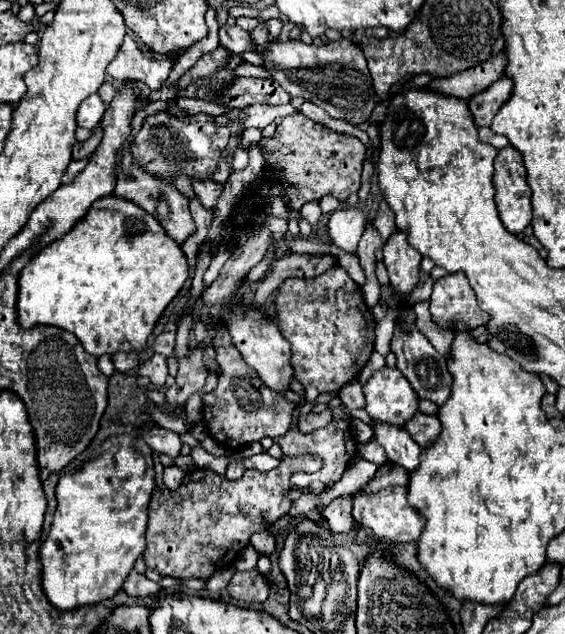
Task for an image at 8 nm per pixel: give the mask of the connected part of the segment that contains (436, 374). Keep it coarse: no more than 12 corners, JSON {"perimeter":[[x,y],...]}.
{"perimeter":[[395,326],[391,352],[421,400],[445,404],[447,360],[413,328]]}

